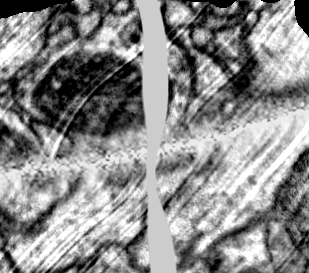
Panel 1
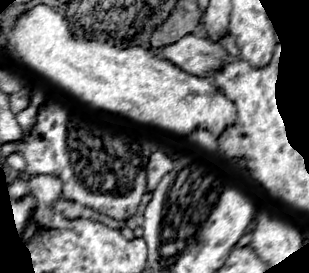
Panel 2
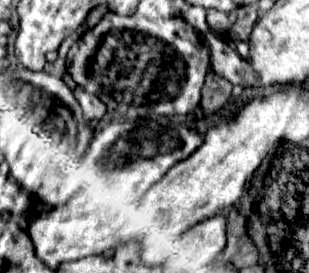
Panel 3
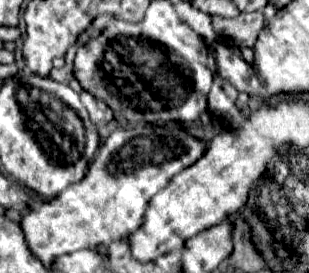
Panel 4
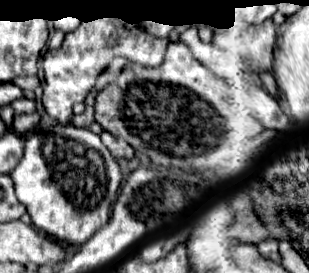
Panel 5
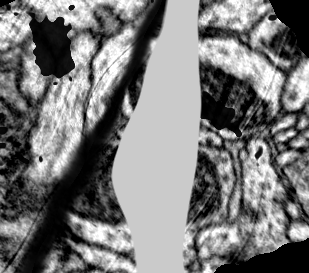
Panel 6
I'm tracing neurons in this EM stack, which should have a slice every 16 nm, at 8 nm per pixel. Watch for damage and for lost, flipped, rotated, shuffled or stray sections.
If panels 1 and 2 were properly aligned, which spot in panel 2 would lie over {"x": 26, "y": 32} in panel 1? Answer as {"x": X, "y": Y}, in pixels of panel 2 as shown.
{"x": 71, "y": 246}

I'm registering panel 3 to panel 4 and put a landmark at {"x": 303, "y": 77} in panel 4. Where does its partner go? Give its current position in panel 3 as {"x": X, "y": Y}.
{"x": 297, "y": 70}

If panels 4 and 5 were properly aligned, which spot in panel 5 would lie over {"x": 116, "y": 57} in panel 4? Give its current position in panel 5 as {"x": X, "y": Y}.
{"x": 136, "y": 101}

